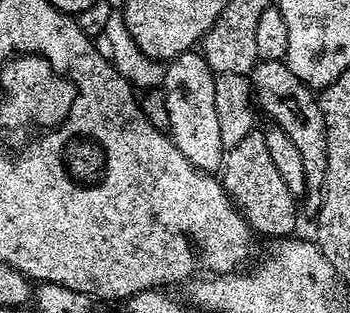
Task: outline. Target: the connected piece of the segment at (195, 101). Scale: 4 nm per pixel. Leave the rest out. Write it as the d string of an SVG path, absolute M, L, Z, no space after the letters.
M191 49L167 63L162 81L166 112L170 112L167 133L178 152L182 152L182 156L186 156L194 168L205 172L219 171L226 153L222 136L218 136L218 107L214 104L215 79L216 74L203 54Z

